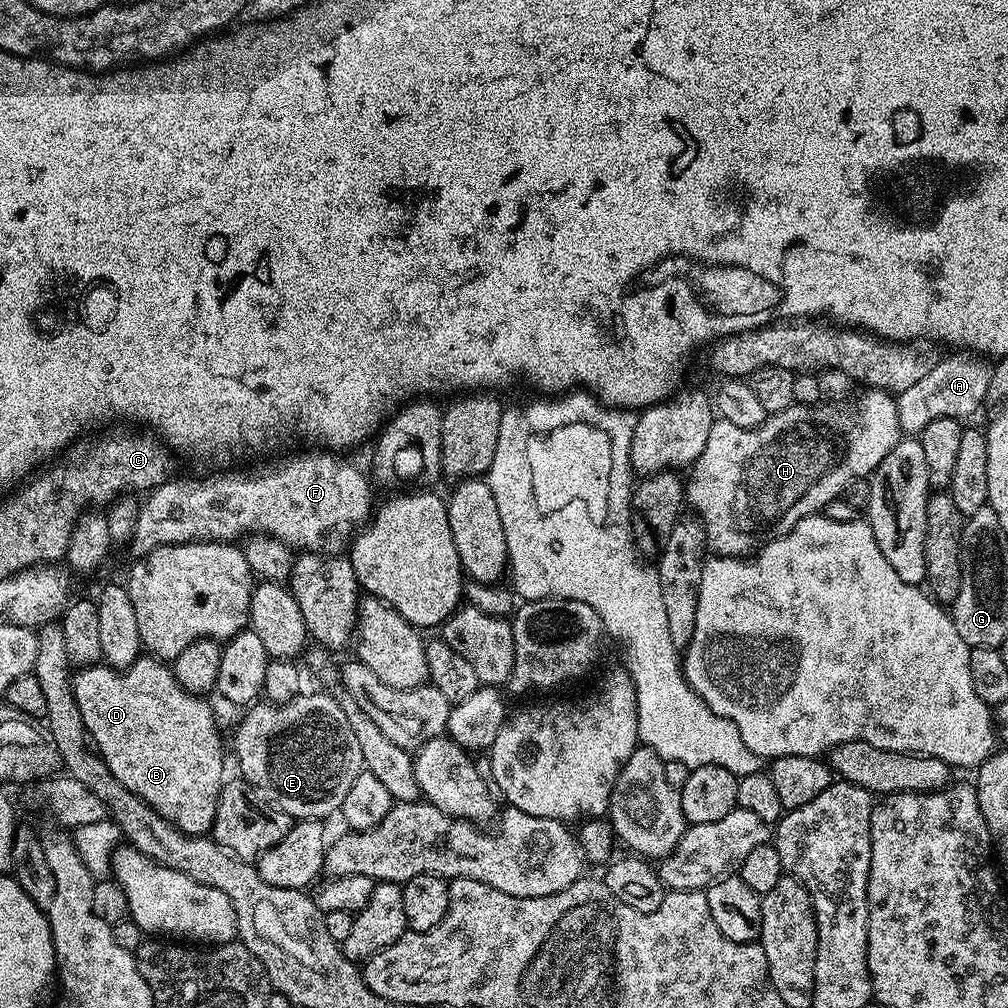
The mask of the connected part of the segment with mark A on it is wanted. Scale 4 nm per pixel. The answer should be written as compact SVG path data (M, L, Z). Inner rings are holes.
M972 354L952 355L956 356L935 361L925 380L912 386L910 392L901 392L897 395L896 409L900 429L905 435L921 435L930 422L938 419L966 420L966 417L972 415L987 401L992 369L989 361Z

